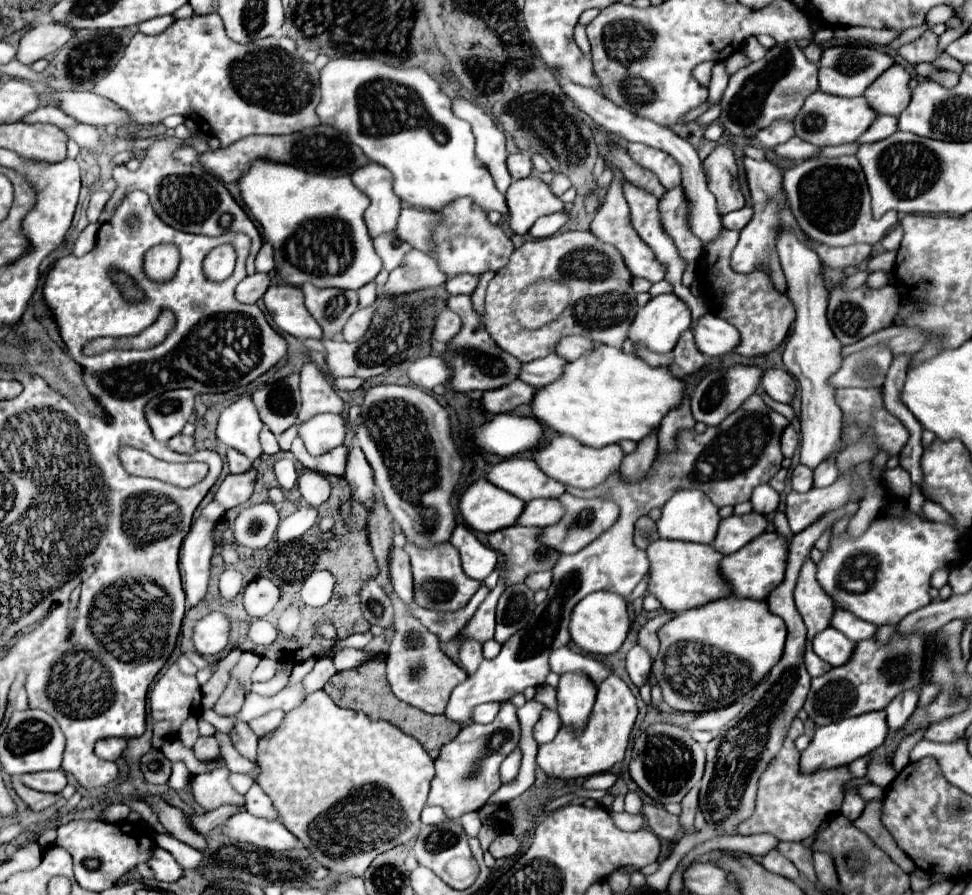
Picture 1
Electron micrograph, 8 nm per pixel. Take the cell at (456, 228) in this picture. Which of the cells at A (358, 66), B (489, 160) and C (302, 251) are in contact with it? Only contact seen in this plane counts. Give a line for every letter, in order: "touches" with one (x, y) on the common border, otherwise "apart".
A: touches (465, 198)
B: apart
C: apart

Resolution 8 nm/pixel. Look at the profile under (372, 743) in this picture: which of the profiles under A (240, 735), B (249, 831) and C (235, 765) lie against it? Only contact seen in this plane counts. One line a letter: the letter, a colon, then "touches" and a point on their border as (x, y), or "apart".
A: touches (256, 751)
B: touches (289, 829)
C: touches (259, 773)

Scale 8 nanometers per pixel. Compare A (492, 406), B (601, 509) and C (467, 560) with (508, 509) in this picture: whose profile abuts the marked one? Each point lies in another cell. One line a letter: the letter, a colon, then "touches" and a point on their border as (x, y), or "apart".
A: apart
B: apart
C: touches (467, 526)

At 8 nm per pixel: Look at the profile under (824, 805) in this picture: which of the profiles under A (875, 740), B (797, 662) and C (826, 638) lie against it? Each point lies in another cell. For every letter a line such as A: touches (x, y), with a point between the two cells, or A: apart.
A: touches (818, 770)
B: touches (765, 771)
C: apart

